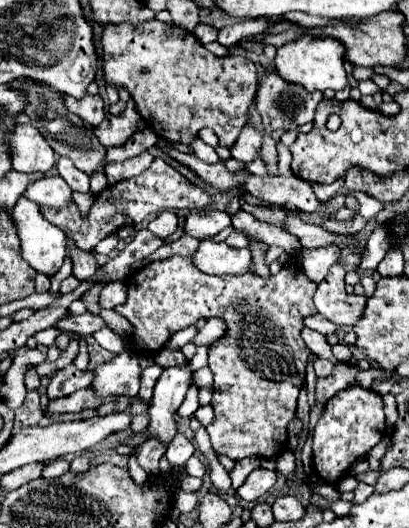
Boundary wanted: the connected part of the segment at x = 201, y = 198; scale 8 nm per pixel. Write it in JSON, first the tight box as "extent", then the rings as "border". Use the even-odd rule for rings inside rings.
{"extent":[40,159,210,251],"border":[[[154,159],[144,173],[132,179],[124,179],[120,183],[108,185],[102,193],[98,193],[94,197],[94,203],[88,215],[82,215],[76,203],[70,203],[60,209],[40,207],[40,213],[46,221],[50,221],[52,225],[60,227],[66,235],[70,235],[70,239],[76,241],[76,247],[80,247],[82,251],[92,251],[104,237],[116,233],[120,227],[134,227],[142,223],[146,217],[166,209],[194,211],[194,209],[204,209],[208,203],[210,203],[210,195],[206,195],[202,189],[188,183],[176,169],[172,169],[162,159]]]}

